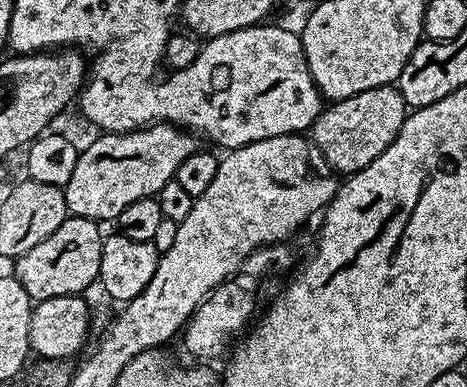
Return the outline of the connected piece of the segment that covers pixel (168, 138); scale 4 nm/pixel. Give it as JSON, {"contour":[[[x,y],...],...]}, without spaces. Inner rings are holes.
{"contour":[[[154,123],[140,131],[102,133],[97,137],[79,150],[76,170],[64,189],[67,212],[79,219],[114,221],[132,201],[157,197],[183,161],[200,147],[191,132],[172,123]]]}

